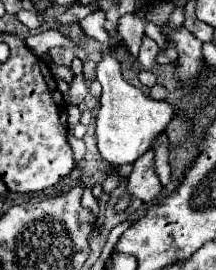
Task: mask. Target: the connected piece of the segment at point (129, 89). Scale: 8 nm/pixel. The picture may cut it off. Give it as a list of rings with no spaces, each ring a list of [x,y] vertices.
[[[111,52],[103,54],[103,60],[97,66],[97,80],[103,86],[103,94],[99,98],[99,112],[95,118],[95,138],[101,158],[111,166],[131,164],[139,156],[143,156],[151,148],[157,134],[167,128],[169,120],[173,118],[173,108],[165,102],[151,100],[139,88],[127,84],[121,76],[121,64],[113,58]]]

